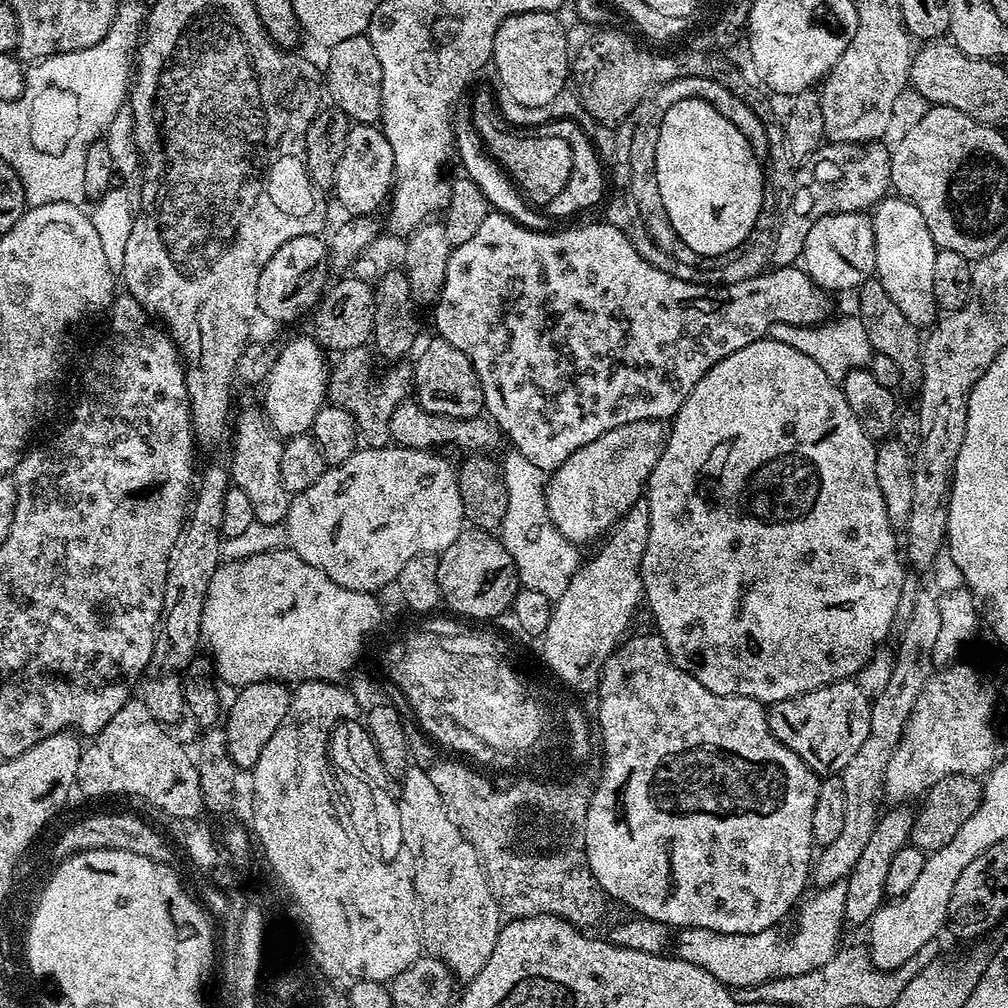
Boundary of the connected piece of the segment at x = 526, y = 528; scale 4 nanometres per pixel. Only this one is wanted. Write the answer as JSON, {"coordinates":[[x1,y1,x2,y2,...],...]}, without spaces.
{"coordinates":[[508,450,502,459,502,471,506,482,506,518,501,522,498,535,501,542,506,546,510,558,514,558,516,572,520,575,520,583,530,590,538,590,540,594,546,594,550,598,558,597,566,586,570,586,570,578,580,569,582,563,581,549,572,541,564,537,554,526,554,522,548,513,548,493,546,491,546,474,534,466,534,462,529,462,522,458,514,450]]}

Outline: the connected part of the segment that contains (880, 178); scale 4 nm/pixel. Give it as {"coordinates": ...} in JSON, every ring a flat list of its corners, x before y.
{"coordinates":[[824,142,809,154,808,159,798,170,790,208,778,226,773,250,775,267,787,268,795,265,803,257,806,234,810,234,810,226,818,222,818,218,835,212,864,212,889,195,892,188,890,174,892,154,882,145,880,142,867,144]]}

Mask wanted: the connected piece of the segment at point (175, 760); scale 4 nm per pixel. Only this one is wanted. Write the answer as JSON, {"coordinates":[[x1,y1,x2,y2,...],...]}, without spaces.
{"coordinates":[[143,699,127,700,104,729,91,737,89,744,92,745,81,751,78,762,76,788,79,791,88,796,137,796,149,800,166,815,187,822,195,821,196,815,205,811,193,753,150,714]]}

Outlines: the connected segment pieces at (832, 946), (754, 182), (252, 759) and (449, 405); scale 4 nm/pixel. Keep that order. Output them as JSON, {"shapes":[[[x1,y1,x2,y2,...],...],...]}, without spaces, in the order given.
{"shapes":[[[846,883,831,884,813,893,799,905,795,913,796,929,789,936,779,936,776,928,767,928,758,934,722,934,705,928,682,928,678,932,680,941,674,949,675,955,710,970,710,974,729,989,754,987,767,980,807,974,818,966,825,966,842,944,840,927,846,924]],[[705,101,678,102,662,118,657,150,658,194,670,218,670,226,674,226,678,238,686,242,690,250,694,250,697,258,727,257,756,232,756,219,761,219,766,204,766,176,764,172,760,173,759,163,761,161,746,142,741,125,727,121,714,106]],[[263,680,247,684,235,693,236,701,227,705,226,719,222,727,226,736,226,746,229,748,230,758,236,764,237,769,251,770,256,767,258,754,262,754,262,746,274,738,274,730,282,726,287,718,292,701,292,692,287,683,278,680]],[[433,338,420,352,420,357,414,360,412,369,414,381,414,399,430,414,440,414,450,418,474,418,484,412,484,395,478,374,458,350,458,346,450,346,450,342]]]}

